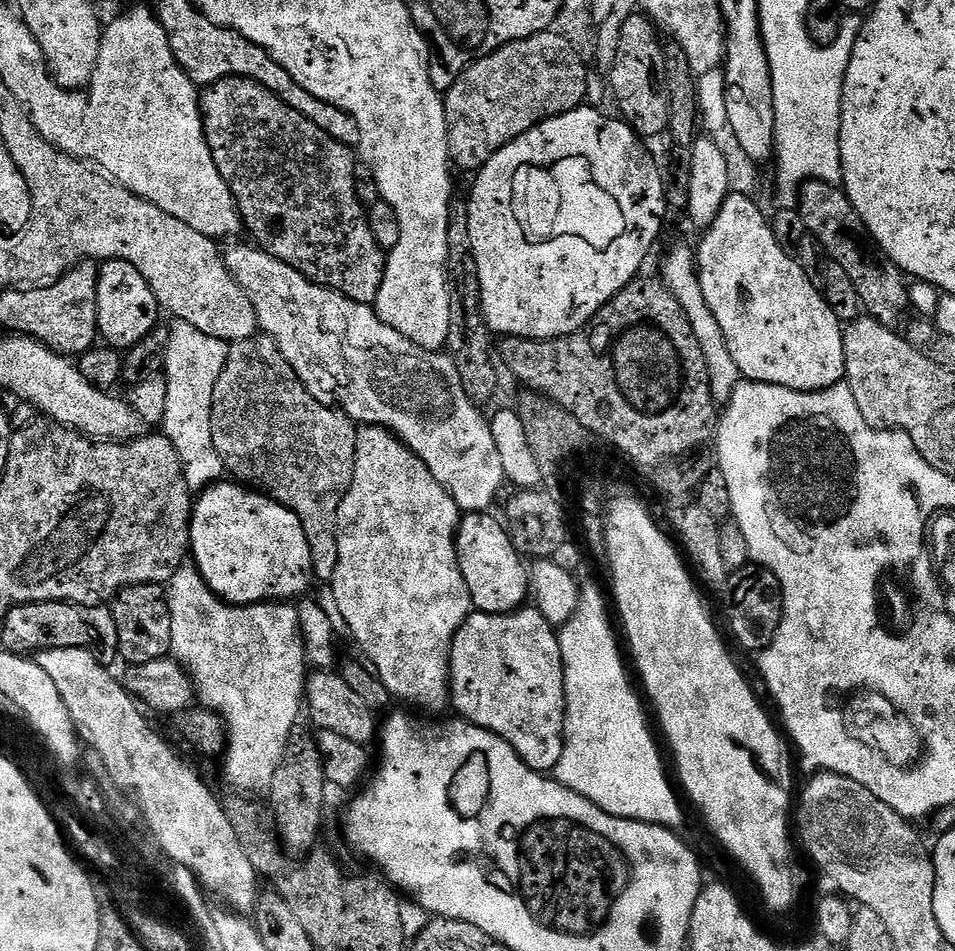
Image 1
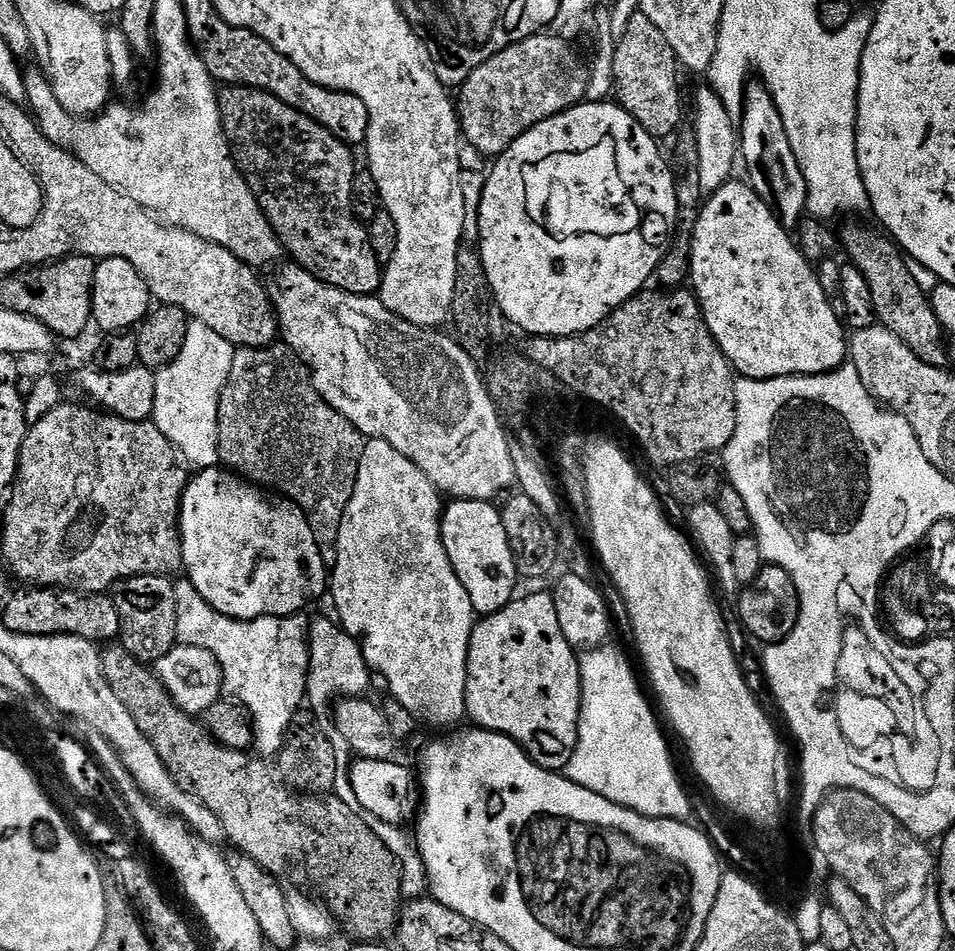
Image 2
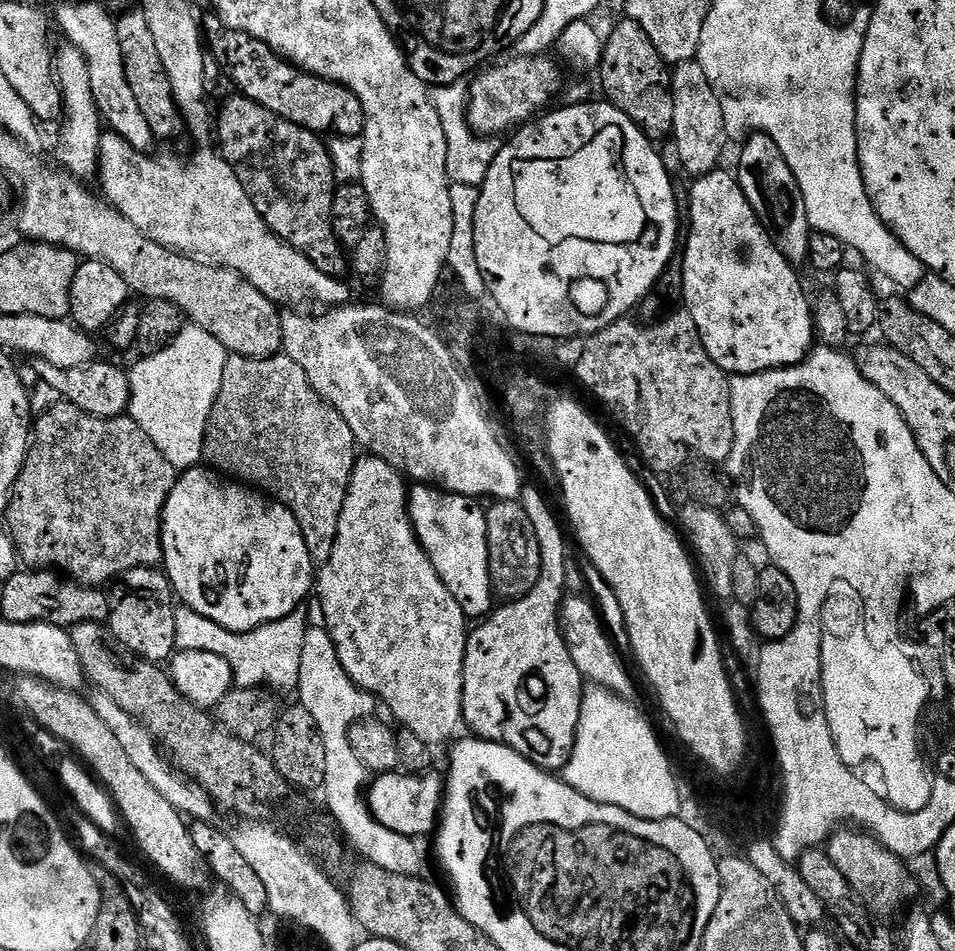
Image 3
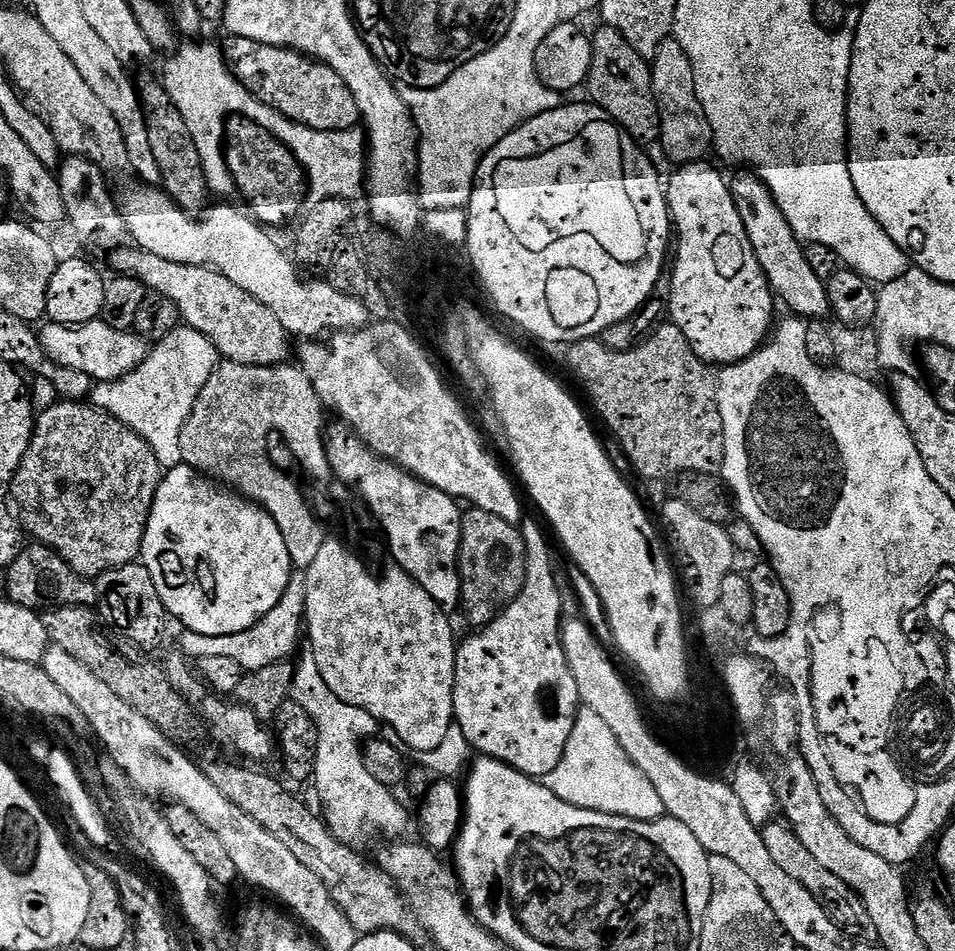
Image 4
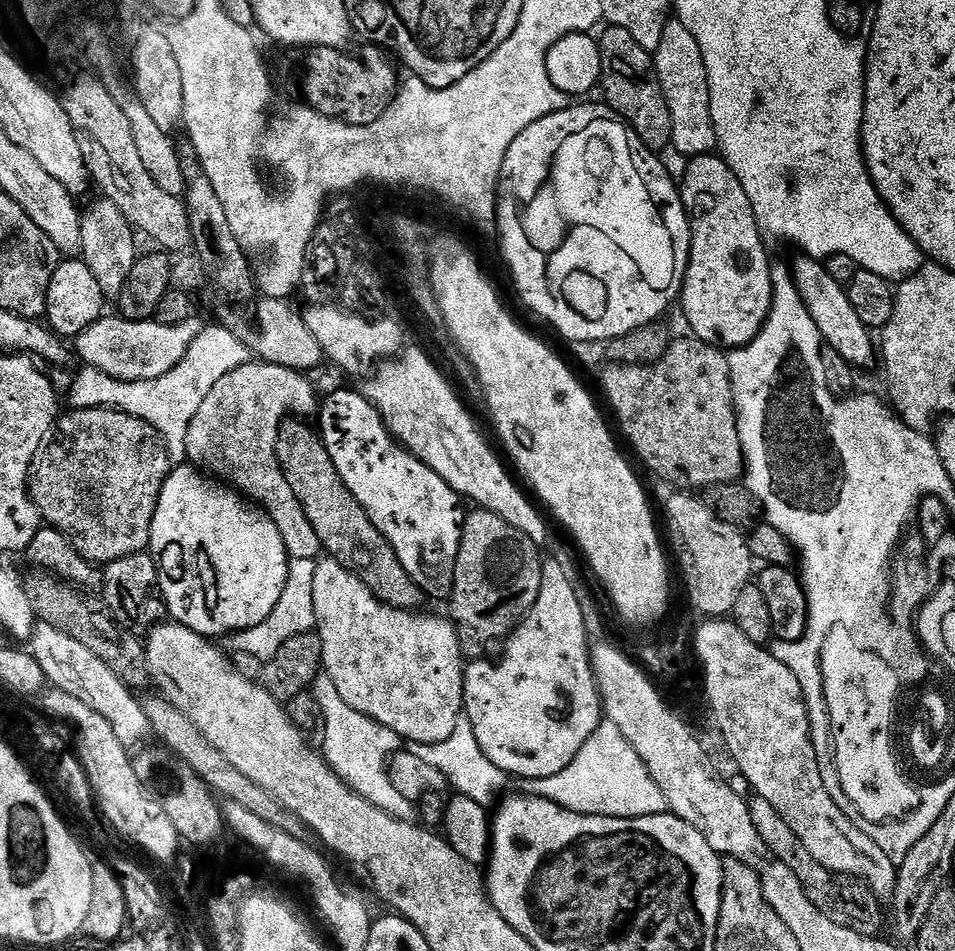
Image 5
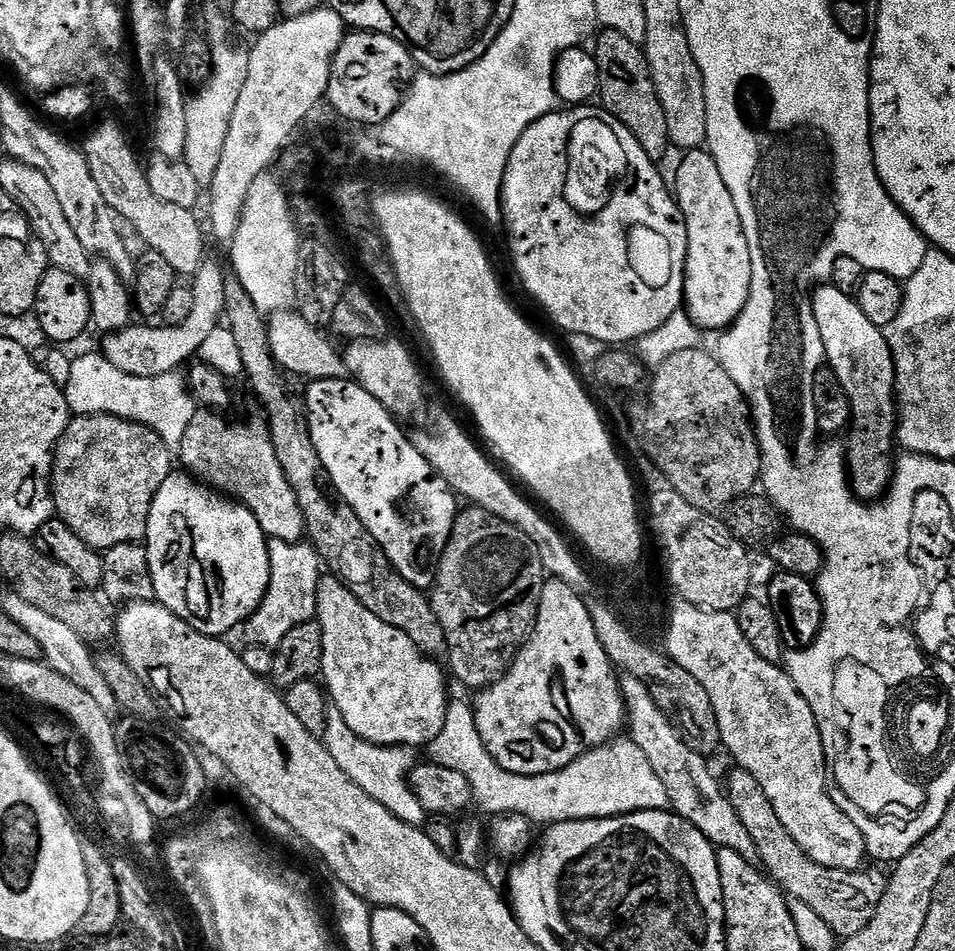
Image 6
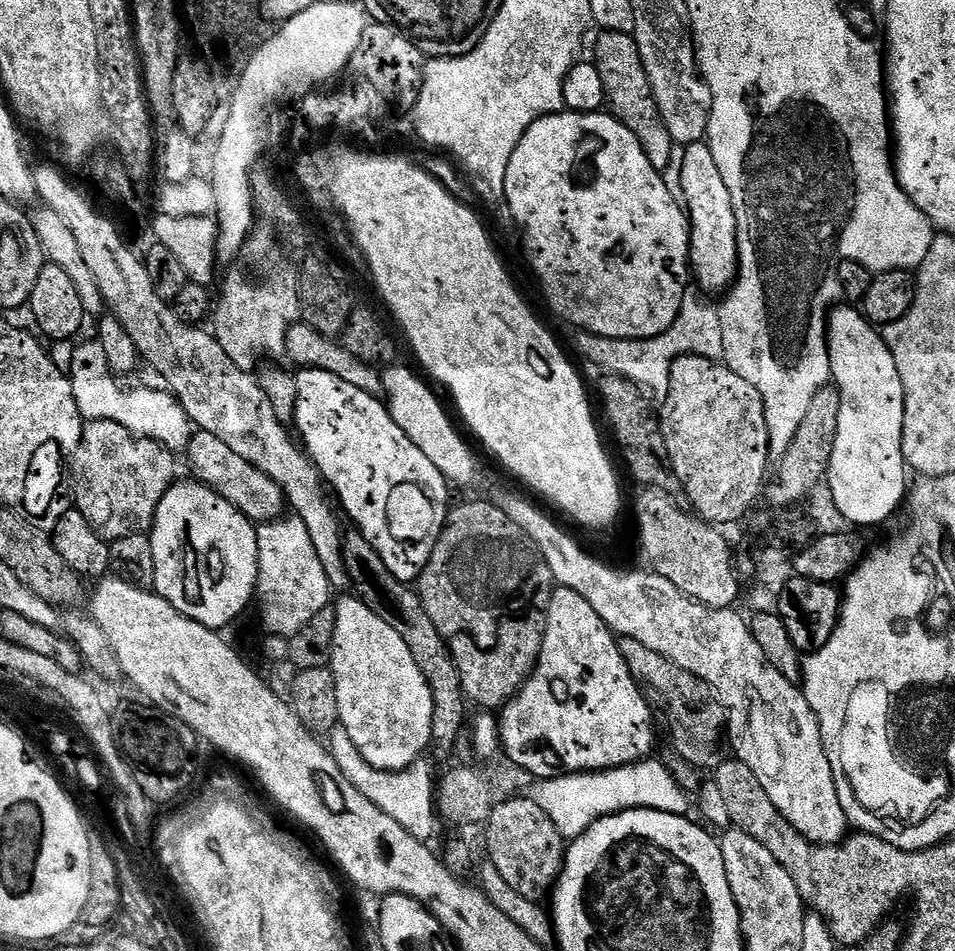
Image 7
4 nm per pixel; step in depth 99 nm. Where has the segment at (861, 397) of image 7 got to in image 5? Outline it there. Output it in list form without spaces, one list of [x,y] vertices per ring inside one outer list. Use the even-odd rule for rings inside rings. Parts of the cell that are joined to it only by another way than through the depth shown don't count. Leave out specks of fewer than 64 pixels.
[[[800,256],[792,265],[793,280],[798,286],[799,296],[803,300],[814,324],[818,326],[821,339],[828,343],[852,367],[868,365],[876,358],[876,344],[871,331],[850,305],[847,289],[835,280],[833,273],[825,263],[815,257]]]

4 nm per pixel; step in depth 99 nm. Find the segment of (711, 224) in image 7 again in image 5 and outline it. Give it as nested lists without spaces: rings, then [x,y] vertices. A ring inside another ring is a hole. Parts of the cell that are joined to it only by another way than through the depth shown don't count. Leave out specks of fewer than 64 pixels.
[[[716,154],[696,155],[687,164],[684,184],[679,185],[682,200],[690,202],[687,212],[692,226],[692,246],[682,291],[684,316],[695,339],[721,350],[745,348],[756,337],[758,326],[764,323],[765,313],[756,312],[756,288],[767,289],[770,284],[767,275],[756,276],[756,264],[768,260],[760,241],[761,229],[748,216],[747,202],[737,199],[723,204],[720,201],[720,196],[740,198],[744,194],[724,159]]]

